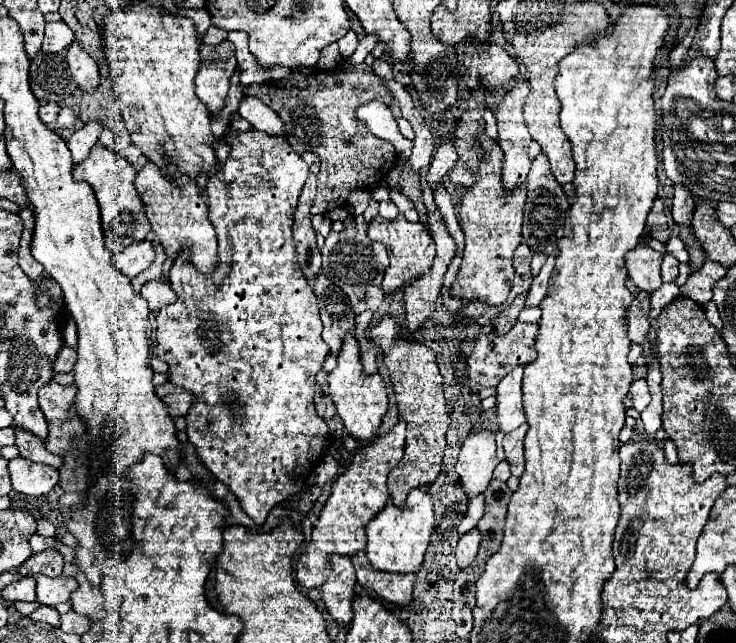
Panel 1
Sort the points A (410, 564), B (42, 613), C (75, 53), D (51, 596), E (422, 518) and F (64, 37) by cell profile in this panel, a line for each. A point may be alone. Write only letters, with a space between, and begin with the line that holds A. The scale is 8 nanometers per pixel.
A E
B
C
D
F

